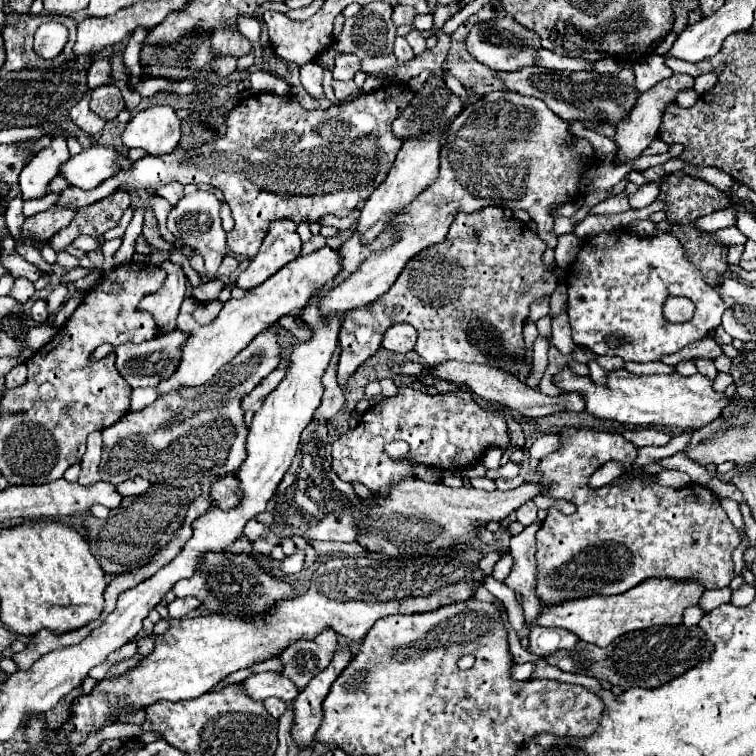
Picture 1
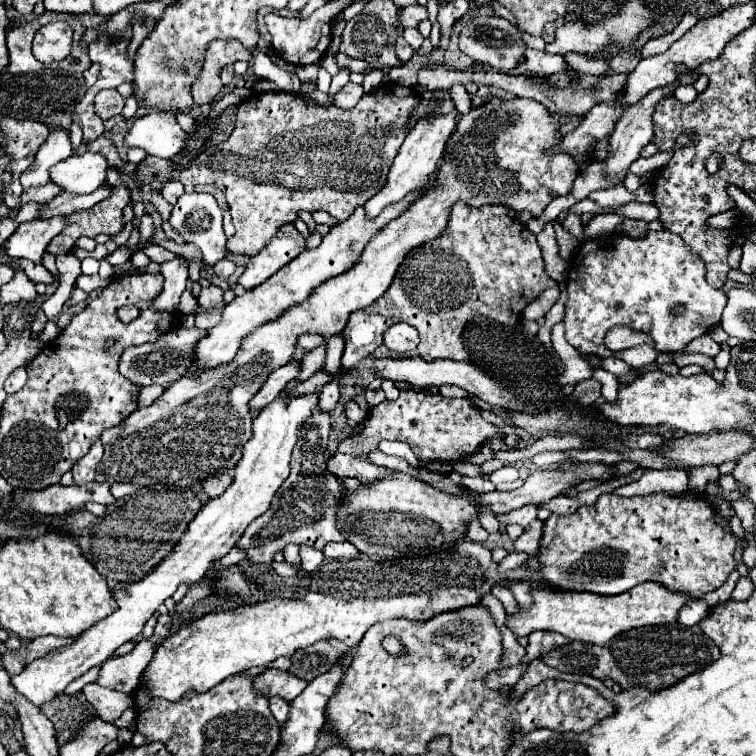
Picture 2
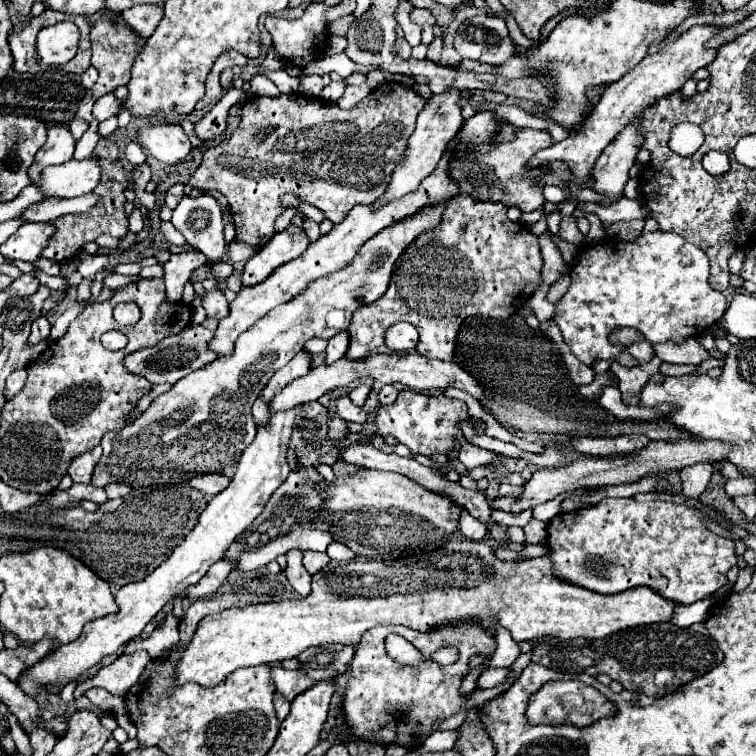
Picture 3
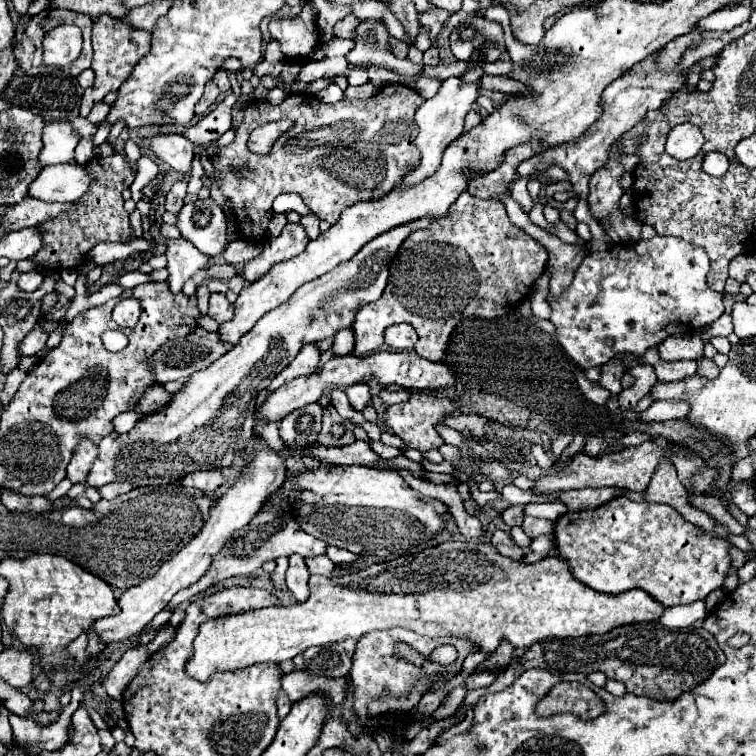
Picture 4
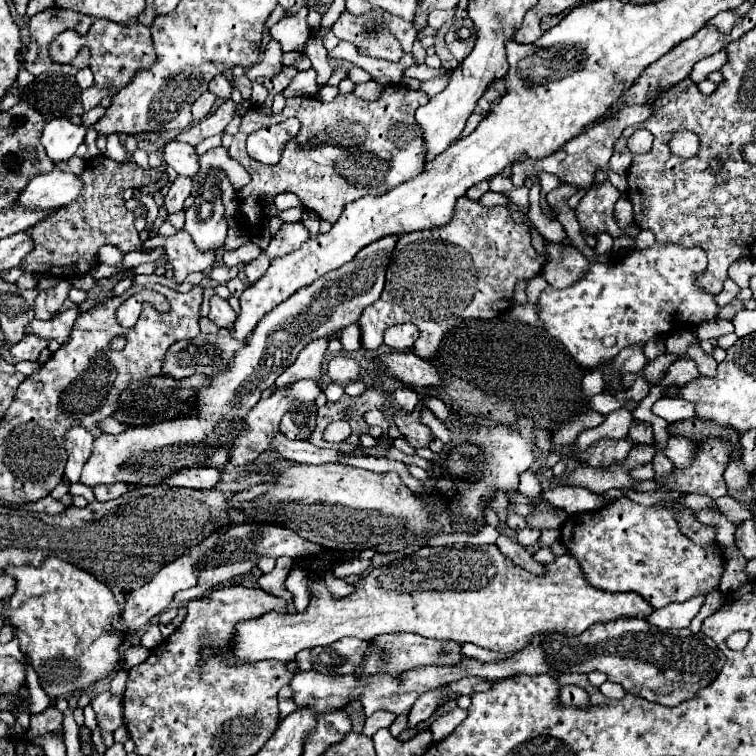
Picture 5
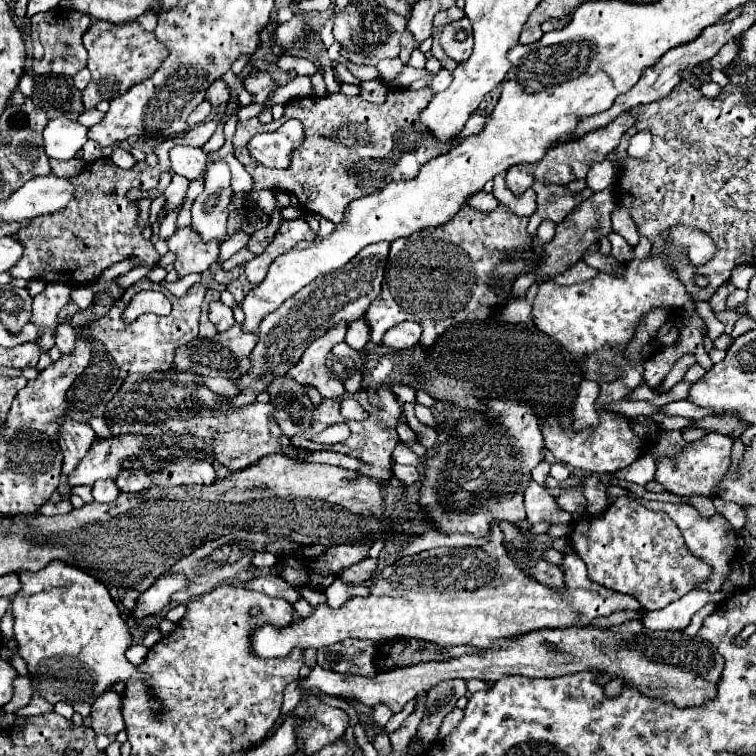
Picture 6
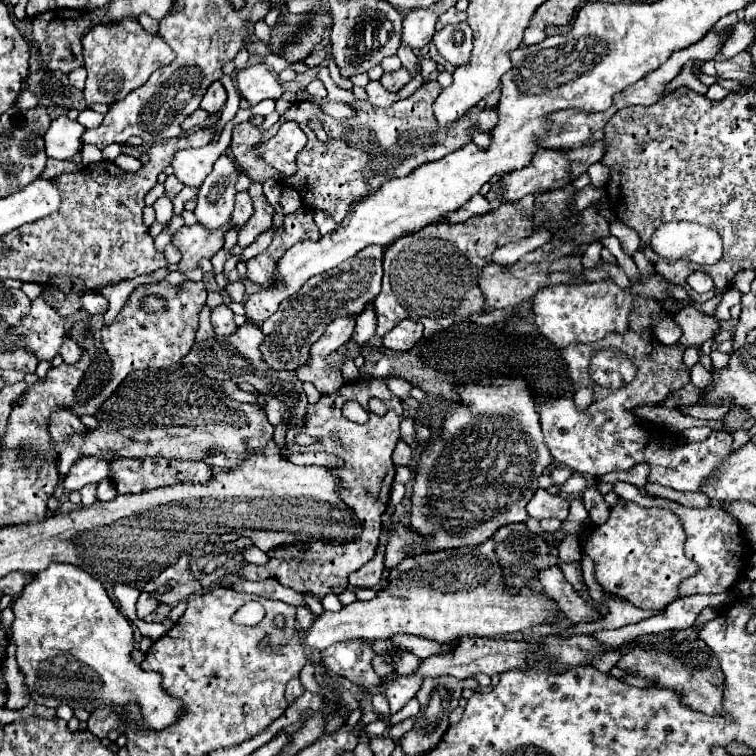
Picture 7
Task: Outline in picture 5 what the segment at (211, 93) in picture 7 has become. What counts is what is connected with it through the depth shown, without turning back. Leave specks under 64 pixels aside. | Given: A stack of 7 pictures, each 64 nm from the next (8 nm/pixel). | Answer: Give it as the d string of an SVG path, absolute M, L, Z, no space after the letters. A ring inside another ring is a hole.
M216 76L216 78L212 80L212 84L210 84L208 90L210 90L214 96L224 98L224 100L228 100L230 94L232 94L232 86L230 86L230 82L228 82L224 76Z

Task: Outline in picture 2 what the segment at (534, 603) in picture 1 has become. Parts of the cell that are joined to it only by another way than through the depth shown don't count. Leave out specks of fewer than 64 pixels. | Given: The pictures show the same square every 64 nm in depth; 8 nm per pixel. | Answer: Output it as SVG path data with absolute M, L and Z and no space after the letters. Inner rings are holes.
M534 520L530 522L526 528L524 528L524 534L514 540L514 546L516 546L516 552L528 552L530 558L538 552L540 548L540 536L542 536L542 522L540 520ZM520 582L520 584L512 584L512 594L514 594L514 598L518 600L518 604L522 606L522 608L528 608L530 606L530 602L532 602L532 588L530 588L530 584L528 582Z

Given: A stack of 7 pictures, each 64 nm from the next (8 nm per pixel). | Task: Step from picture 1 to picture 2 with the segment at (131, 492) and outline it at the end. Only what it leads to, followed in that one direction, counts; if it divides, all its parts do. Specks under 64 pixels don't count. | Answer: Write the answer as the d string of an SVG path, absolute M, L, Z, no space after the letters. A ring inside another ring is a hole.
M112 484L110 490L112 490L114 498L124 498L128 494L134 494L138 490L138 486L136 484Z

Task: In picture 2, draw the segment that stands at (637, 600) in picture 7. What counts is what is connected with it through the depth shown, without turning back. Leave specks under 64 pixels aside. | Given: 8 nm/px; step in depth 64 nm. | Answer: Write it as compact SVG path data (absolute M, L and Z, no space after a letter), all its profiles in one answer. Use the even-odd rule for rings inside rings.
M602 494L594 506L582 506L570 516L552 514L544 522L544 536L540 540L540 562L544 562L544 578L560 590L620 594L645 581L659 582L669 590L682 592L690 598L702 598L704 594L720 588L728 574L736 568L734 562L736 538L724 532L714 522L714 508L704 496L698 494L650 494L620 498L614 494Z

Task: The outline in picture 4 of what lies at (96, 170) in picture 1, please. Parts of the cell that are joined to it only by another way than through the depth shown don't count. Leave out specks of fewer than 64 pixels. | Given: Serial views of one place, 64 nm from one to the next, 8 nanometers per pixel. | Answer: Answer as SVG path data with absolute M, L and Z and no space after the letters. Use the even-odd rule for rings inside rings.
M80 164L46 166L30 184L28 196L42 202L76 202L90 184L90 176Z

